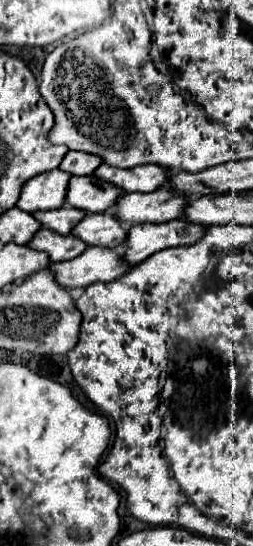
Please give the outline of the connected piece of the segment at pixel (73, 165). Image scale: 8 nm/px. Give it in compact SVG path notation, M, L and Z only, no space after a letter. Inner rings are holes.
M67 152L67 156L61 162L61 170L73 174L73 176L89 176L103 164L103 158L91 156L89 152Z

